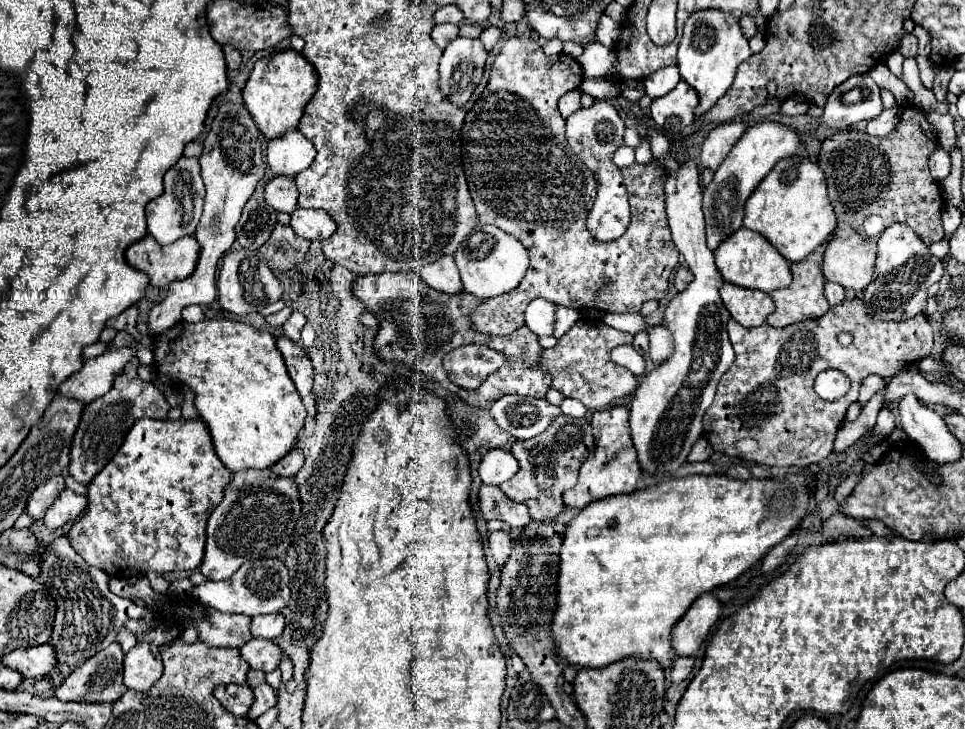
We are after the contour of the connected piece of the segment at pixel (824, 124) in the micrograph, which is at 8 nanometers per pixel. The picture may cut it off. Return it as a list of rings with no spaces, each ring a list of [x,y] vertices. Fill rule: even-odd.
[[[854,75],[840,83],[824,105],[818,119],[818,129],[846,129],[854,123],[874,119],[882,111],[880,89],[874,79],[866,75]]]

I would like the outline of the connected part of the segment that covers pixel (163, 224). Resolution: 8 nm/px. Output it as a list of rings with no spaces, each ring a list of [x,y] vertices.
[[[180,157],[178,163],[166,171],[164,179],[166,179],[164,193],[146,205],[146,221],[148,221],[148,233],[160,245],[170,245],[176,239],[192,235],[200,221],[200,215],[202,215],[204,185],[202,185],[202,177],[200,177],[198,159]]]

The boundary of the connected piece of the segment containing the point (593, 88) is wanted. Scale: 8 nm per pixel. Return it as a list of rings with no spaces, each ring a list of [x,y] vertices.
[[[586,77],[580,85],[580,89],[588,95],[592,95],[594,99],[616,99],[620,95],[620,87],[616,81],[596,81]]]

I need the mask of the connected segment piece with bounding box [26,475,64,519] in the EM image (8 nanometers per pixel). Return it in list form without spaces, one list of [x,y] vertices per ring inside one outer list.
[[[60,475],[56,477],[50,477],[46,483],[38,485],[34,489],[34,493],[28,497],[28,505],[26,505],[26,513],[32,517],[32,519],[42,519],[46,509],[54,503],[56,495],[64,489],[64,479]]]

